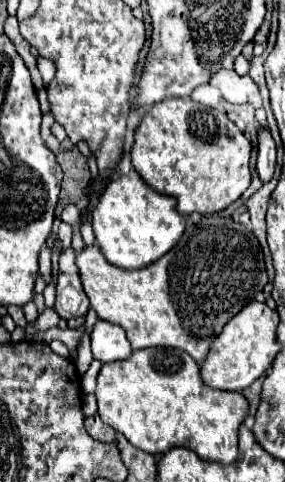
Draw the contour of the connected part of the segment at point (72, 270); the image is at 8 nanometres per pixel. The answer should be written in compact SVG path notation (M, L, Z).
M67 248L59 258L59 284L57 284L57 302L55 312L63 318L81 318L89 310L89 300L83 292L79 270L75 266L75 250Z

